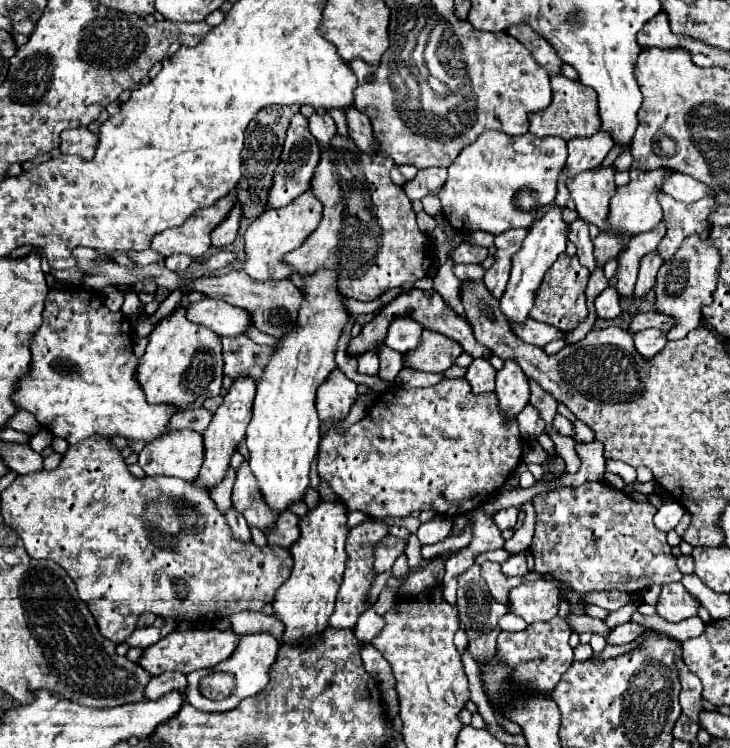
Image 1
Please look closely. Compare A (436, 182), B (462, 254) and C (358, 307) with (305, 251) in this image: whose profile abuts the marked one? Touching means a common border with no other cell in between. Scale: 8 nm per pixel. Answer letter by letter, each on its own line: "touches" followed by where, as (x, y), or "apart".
A: touches (406, 195)
B: apart
C: touches (374, 299)

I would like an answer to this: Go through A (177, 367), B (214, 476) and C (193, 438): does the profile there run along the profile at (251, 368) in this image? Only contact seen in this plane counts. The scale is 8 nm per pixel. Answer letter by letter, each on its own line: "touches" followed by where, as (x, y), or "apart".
A: touches (222, 355)
B: touches (246, 375)
C: apart

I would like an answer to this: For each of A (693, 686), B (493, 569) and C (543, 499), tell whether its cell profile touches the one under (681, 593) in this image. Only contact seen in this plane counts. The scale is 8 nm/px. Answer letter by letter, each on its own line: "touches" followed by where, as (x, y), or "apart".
A: apart
B: apart
C: touches (670, 582)

